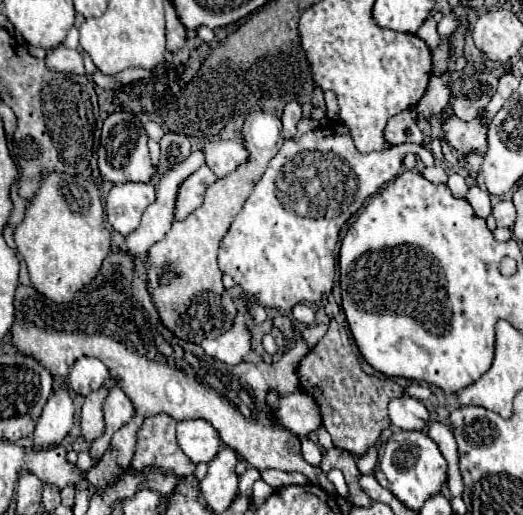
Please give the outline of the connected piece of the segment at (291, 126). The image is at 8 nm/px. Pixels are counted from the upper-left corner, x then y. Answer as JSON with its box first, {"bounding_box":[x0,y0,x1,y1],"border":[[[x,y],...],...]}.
{"bounding_box":[281,102,301,138],"border":[[[289,102],[283,110],[281,122],[283,122],[283,136],[293,138],[297,132],[297,122],[301,120],[301,106],[297,102]]]}

